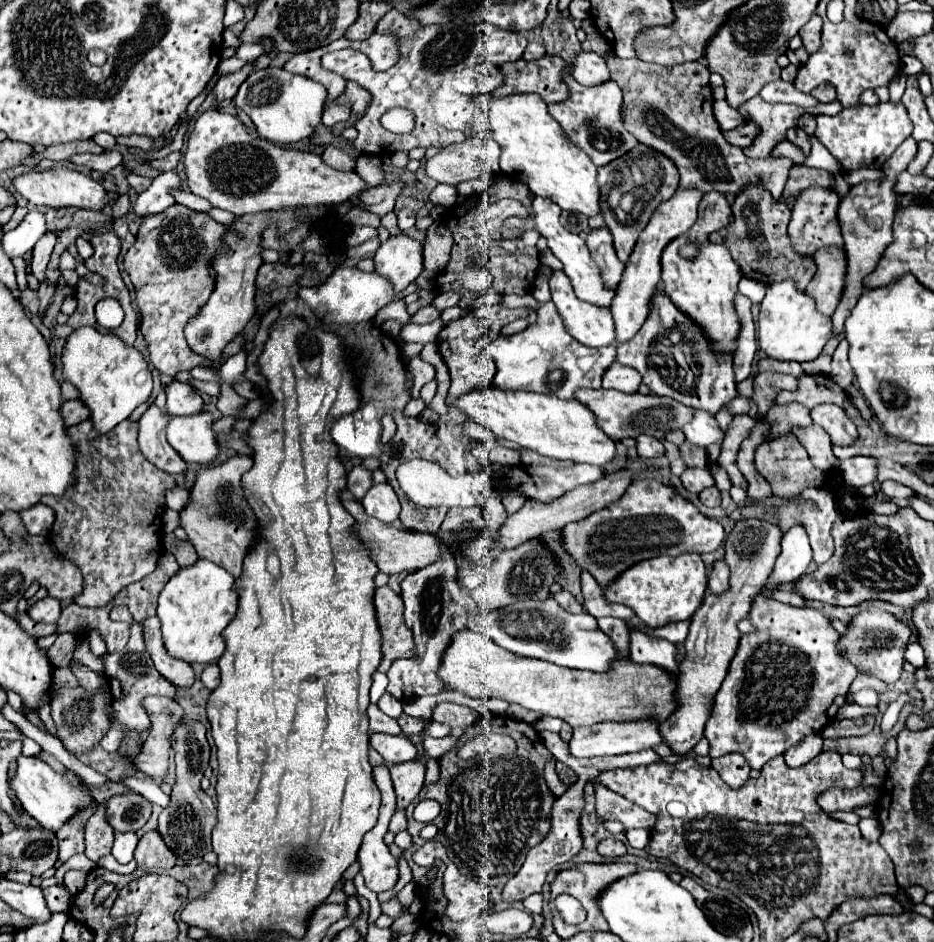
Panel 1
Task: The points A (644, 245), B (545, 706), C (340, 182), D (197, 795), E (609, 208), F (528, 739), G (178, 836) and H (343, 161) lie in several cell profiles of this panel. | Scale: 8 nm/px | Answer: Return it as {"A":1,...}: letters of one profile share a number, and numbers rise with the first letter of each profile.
{"A":1,"B":2,"C":3,"D":4,"E":5,"F":6,"G":4,"H":7}

